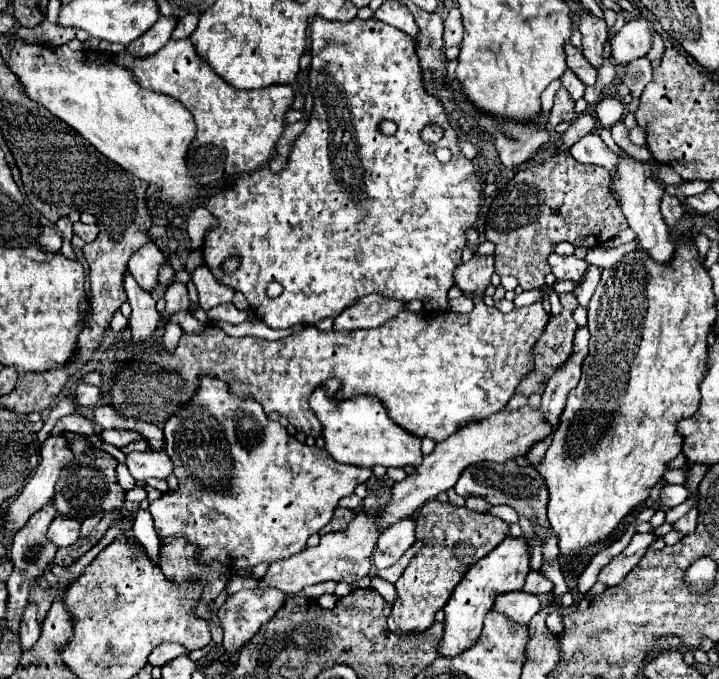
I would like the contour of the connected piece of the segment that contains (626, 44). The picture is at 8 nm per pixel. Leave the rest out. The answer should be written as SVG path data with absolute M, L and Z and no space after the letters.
M638 16L624 24L624 28L612 40L612 58L618 64L628 64L642 58L652 48L652 28L654 22Z

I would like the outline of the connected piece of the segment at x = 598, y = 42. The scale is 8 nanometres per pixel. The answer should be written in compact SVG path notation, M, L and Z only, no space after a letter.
M580 8L580 12L574 14L574 20L578 24L576 28L582 34L582 48L584 48L586 60L590 60L590 64L594 68L600 68L600 64L602 64L602 48L604 48L604 42L608 38L606 22L602 18L596 18L586 8Z

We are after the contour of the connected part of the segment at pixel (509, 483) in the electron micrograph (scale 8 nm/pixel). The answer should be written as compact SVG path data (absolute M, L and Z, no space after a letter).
M506 460L502 464L496 464L496 462L470 464L470 468L466 468L466 472L462 472L462 476L458 478L454 490L462 498L480 496L480 498L486 498L494 506L496 504L506 504L506 506L512 506L518 514L524 514L526 518L538 518L540 524L548 532L548 538L542 544L542 556L544 556L544 560L556 560L560 556L560 552L558 552L558 538L552 532L552 528L548 526L548 522L546 522L548 490L546 490L546 484L544 484L542 476L538 476L538 472L536 472L534 466L526 468L524 470L524 476L522 476L522 472L520 472L520 468L516 466L514 460Z

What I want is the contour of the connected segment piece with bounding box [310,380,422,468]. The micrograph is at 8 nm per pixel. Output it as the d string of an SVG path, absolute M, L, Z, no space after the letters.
M328 380L324 386L316 388L310 396L310 408L320 418L324 430L322 436L326 438L326 450L342 464L352 466L366 466L372 468L376 464L380 466L414 466L418 460L422 460L420 446L422 442L416 436L410 436L404 428L394 424L380 400L374 400L372 396L354 396L344 402L334 404L334 392L338 390L338 380Z

